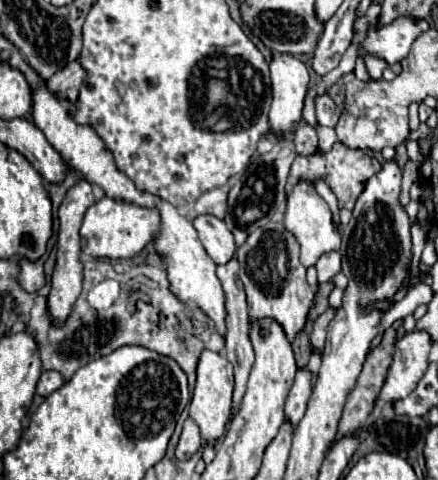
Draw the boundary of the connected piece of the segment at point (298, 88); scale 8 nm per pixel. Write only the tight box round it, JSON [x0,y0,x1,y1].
[269,54,309,132]

